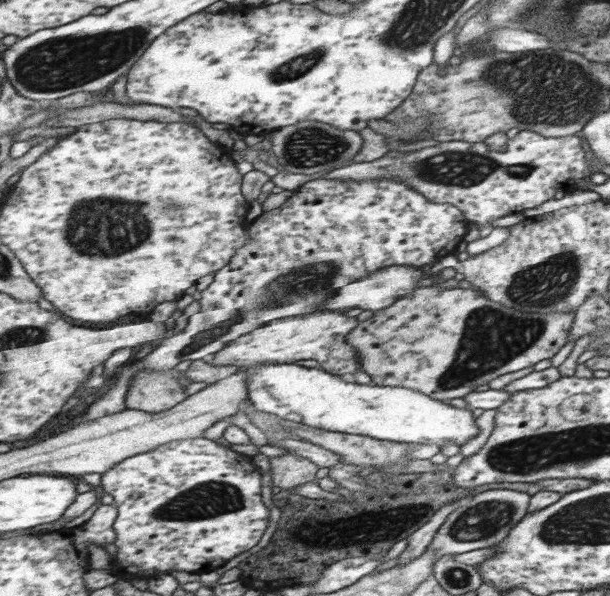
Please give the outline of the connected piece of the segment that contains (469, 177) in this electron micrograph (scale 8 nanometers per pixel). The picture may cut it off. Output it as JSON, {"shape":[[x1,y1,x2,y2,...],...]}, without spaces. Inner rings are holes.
{"shape":[[522,127,520,132,508,139,506,148,500,152,488,150,484,142,442,142,403,155,384,156,371,162,352,162,330,171,323,178,355,182,388,178,405,182,430,201,457,205,470,222,479,226,480,238,484,238,495,228,492,225,494,220,549,202,558,186,576,180,584,180,588,184,590,176,592,172,586,164,586,152,578,134,547,137]]}

